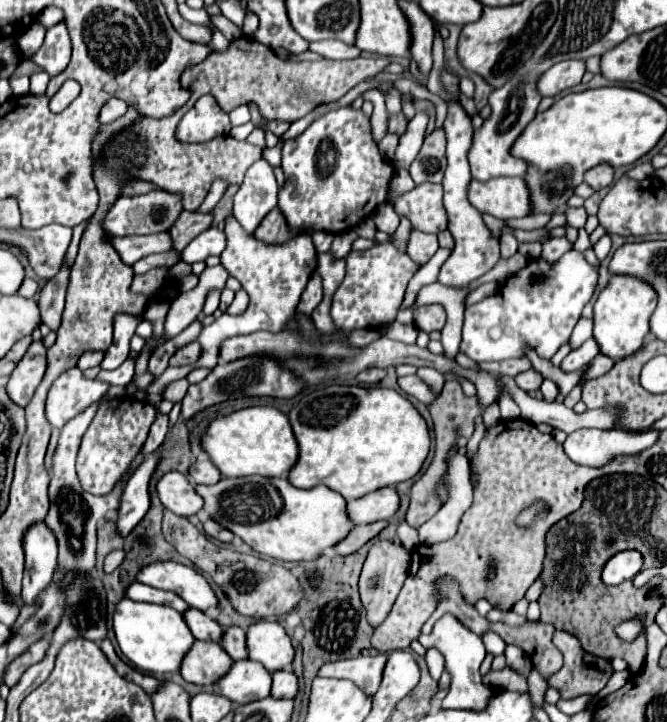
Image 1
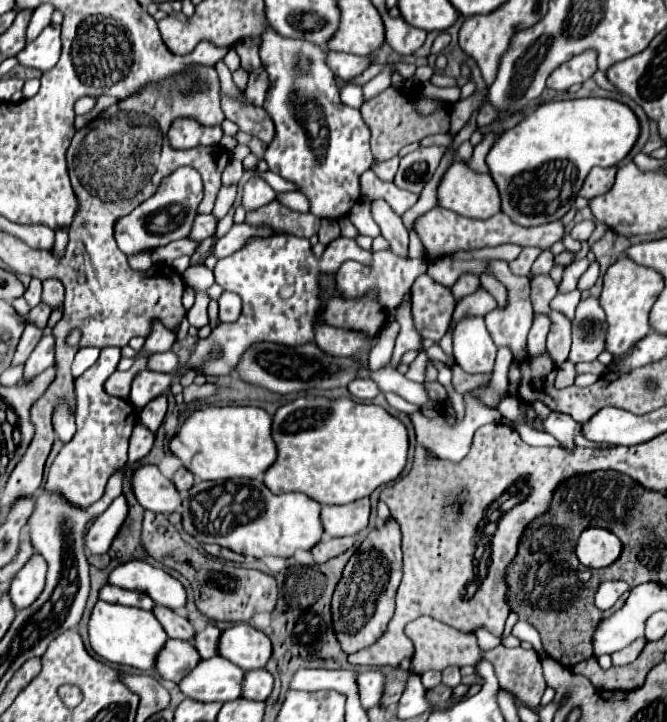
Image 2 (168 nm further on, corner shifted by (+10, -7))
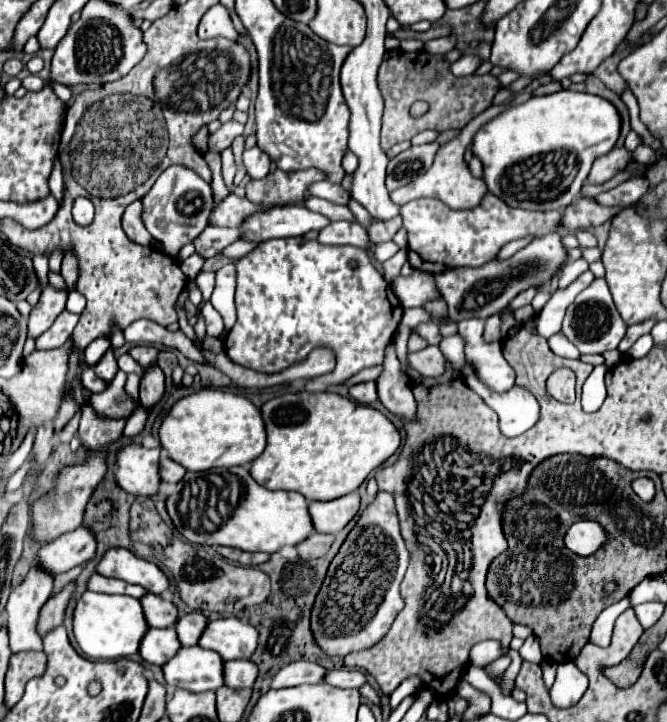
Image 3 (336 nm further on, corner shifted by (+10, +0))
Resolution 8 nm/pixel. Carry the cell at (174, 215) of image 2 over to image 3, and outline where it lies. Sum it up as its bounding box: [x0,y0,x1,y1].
[142,165,214,257]

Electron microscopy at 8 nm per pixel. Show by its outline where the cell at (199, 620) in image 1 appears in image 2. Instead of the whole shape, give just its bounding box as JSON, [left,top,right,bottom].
[152,606,194,640]

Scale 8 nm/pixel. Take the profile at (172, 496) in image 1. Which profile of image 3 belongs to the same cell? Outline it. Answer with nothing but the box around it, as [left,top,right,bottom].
[116,445,160,497]

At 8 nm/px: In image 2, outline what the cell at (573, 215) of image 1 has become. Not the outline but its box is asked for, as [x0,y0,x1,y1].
[570,220,596,242]

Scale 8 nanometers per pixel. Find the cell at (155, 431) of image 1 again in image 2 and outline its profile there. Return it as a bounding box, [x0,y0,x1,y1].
[140,394,168,432]

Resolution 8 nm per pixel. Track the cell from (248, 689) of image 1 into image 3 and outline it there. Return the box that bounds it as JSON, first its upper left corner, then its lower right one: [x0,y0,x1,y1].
[162,645,224,693]

